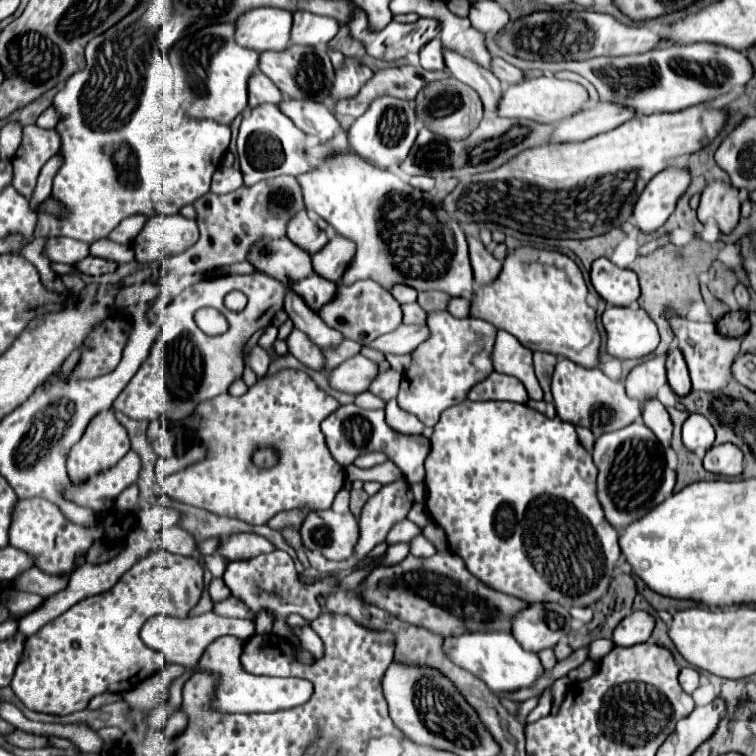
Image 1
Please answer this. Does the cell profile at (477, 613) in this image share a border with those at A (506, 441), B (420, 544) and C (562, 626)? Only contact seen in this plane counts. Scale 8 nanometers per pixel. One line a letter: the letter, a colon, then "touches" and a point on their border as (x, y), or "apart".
A: touches (483, 581)
B: touches (422, 556)
C: touches (513, 615)

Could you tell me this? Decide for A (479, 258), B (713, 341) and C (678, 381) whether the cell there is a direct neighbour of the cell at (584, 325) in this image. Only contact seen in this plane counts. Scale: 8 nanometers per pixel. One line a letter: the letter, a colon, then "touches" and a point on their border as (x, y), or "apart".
A: touches (493, 280)
B: apart
C: apart

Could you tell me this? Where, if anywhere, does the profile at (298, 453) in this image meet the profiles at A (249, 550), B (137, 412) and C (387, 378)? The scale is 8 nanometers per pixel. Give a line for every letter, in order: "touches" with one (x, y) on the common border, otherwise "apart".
A: touches (236, 533)
B: touches (211, 398)
C: apart

